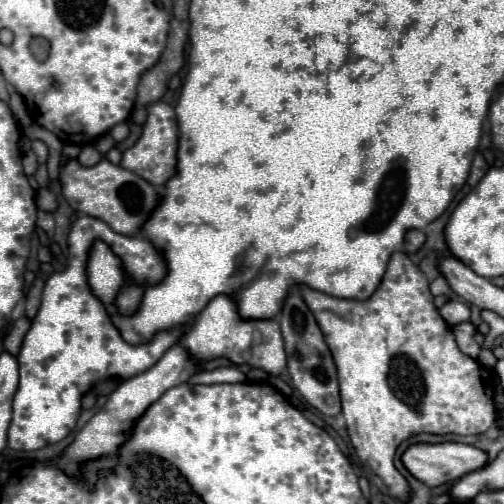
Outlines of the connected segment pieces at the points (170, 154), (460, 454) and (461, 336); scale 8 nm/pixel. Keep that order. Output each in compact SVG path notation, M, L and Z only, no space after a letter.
M156 102L148 108L148 120L144 124L140 140L124 152L122 166L126 170L132 170L134 174L142 176L154 186L166 186L166 182L176 174L176 152L178 152L178 122L174 108L166 102Z
M442 442L442 444L412 444L402 454L404 468L422 484L426 486L440 486L444 482L458 480L460 476L478 470L486 466L488 456L480 448L474 448L470 444L458 444L458 442Z
M460 322L454 326L454 336L456 336L456 342L458 342L458 348L472 356L472 358L478 358L480 354L480 346L476 344L474 340L474 334L476 334L476 326L472 322Z

